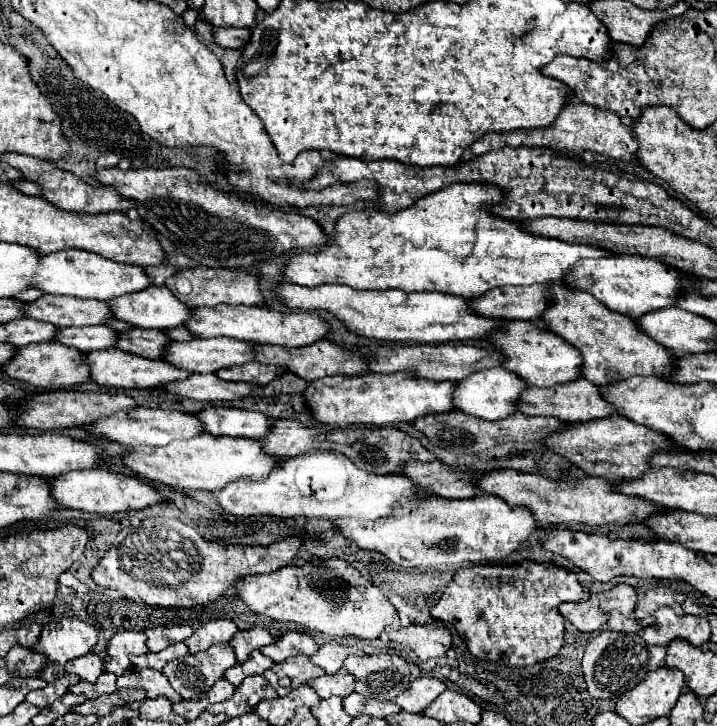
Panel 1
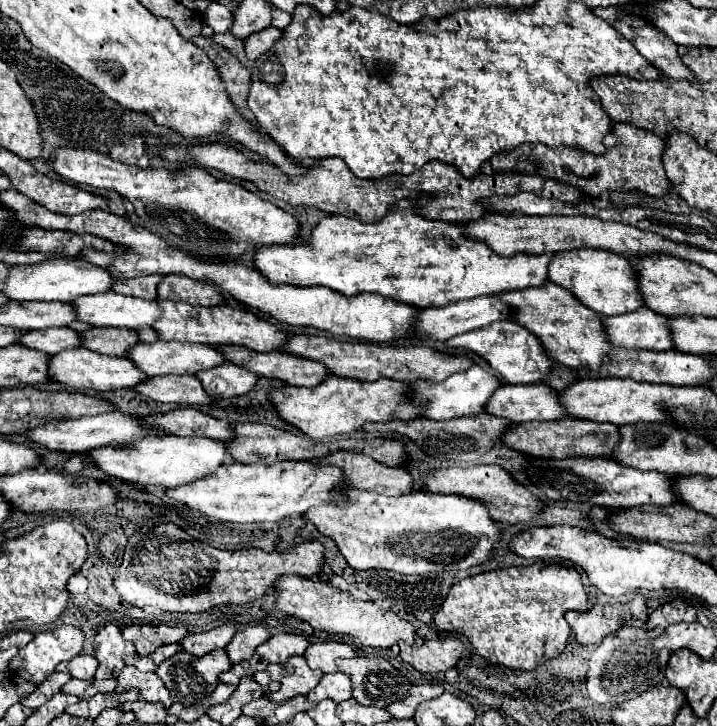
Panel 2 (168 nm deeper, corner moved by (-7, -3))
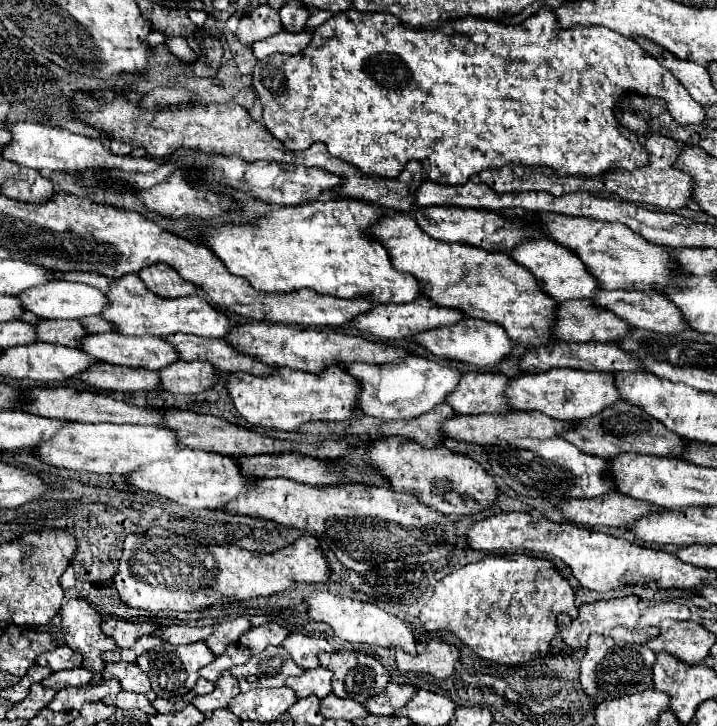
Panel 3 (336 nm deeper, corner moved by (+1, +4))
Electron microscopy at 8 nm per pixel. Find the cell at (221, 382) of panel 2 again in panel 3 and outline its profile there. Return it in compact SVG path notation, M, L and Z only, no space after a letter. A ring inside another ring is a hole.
M174 361L170 367L158 369L160 389L184 395L184 393L200 393L214 385L216 369L210 363L202 361Z

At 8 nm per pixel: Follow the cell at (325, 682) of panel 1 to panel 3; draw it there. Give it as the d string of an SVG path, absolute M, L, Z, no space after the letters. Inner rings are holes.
M324 667L304 671L300 677L286 679L286 687L290 687L298 695L298 699L308 695L316 695L318 699L324 699L332 687L332 671Z

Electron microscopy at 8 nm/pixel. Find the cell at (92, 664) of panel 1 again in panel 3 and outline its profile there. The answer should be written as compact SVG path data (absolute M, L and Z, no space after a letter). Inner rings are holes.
M60 645L54 651L42 653L36 659L38 665L42 667L50 667L52 671L62 671L62 669L74 669L82 665L82 655L78 655L76 651L72 651L68 645Z

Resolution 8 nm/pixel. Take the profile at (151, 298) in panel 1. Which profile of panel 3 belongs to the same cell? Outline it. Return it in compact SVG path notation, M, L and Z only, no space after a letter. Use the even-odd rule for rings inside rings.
M54 281L22 291L18 299L24 311L42 319L82 319L100 315L108 301L100 289L68 281Z

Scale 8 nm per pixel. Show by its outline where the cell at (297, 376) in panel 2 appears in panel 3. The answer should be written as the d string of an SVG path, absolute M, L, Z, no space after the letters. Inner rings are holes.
M174 333L164 337L164 341L170 341L172 347L178 351L182 361L208 361L218 371L234 373L244 371L250 375L270 375L272 367L254 361L252 357L240 355L234 347L230 347L224 339L210 339L210 337L196 337L186 333Z

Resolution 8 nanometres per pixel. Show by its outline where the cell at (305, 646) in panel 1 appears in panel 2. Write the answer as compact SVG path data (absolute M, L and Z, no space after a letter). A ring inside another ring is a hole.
M276 634L266 644L258 646L256 654L266 658L268 662L282 664L290 656L304 654L306 646L308 646L308 640L304 636L300 636L300 634Z

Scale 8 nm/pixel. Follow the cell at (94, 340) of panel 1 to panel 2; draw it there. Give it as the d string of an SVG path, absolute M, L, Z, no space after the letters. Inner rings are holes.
M46 328L46 330L30 330L26 332L20 342L28 348L42 350L46 354L58 354L62 350L80 348L82 336L72 328Z

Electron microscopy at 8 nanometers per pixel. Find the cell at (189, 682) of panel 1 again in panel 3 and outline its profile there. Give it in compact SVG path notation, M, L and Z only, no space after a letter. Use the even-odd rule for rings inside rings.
M198 641L198 643L190 643L190 645L170 645L170 643L164 643L160 647L154 647L154 651L148 651L146 655L140 655L136 659L136 665L148 675L150 683L152 683L152 689L158 697L164 697L164 699L172 699L172 697L180 697L184 693L188 693L196 681L198 681L198 669L208 665L210 661L214 659L212 651L206 647L204 641Z

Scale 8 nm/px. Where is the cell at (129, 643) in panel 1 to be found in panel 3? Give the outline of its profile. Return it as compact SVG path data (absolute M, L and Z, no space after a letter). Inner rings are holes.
M84 599L64 601L60 615L64 641L84 657L82 667L86 667L92 673L100 673L106 667L100 655L104 651L116 649L114 639L106 637L100 631L102 615Z

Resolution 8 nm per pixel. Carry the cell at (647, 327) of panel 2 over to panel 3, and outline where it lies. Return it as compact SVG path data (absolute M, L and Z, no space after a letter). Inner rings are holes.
M588 299L566 301L558 307L558 319L554 321L558 341L614 341L622 339L630 325L618 319L614 313L594 307Z

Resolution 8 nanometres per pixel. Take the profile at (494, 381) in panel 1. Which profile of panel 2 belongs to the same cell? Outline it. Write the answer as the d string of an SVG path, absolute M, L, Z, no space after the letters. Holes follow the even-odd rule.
M472 366L470 370L452 374L450 378L446 378L440 384L432 384L426 380L412 382L412 398L416 404L426 406L424 418L450 420L450 418L458 418L458 416L470 416L470 414L486 412L486 402L492 398L494 390L498 390L500 386L502 386L502 382L494 374L484 372L480 366Z

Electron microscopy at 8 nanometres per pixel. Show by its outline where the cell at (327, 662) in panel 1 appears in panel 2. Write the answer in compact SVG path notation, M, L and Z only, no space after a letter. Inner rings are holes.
M322 642L322 644L310 644L308 650L304 652L304 658L308 666L320 668L324 674L332 674L338 670L336 660L338 658L354 658L356 650L350 644L340 644L340 642Z

